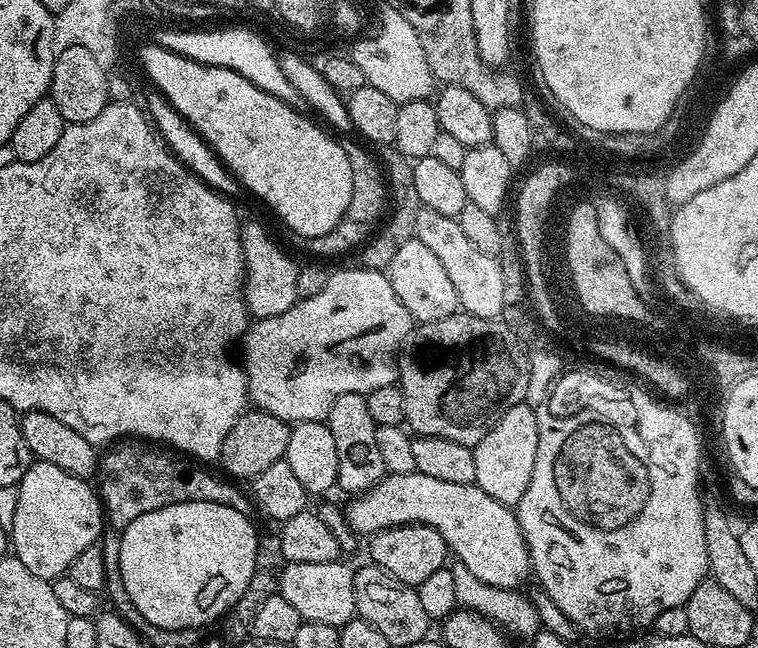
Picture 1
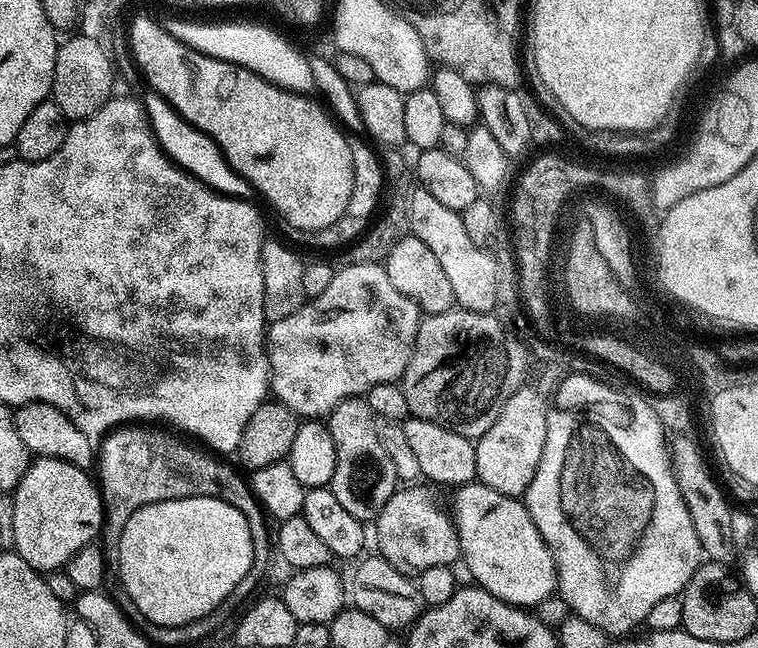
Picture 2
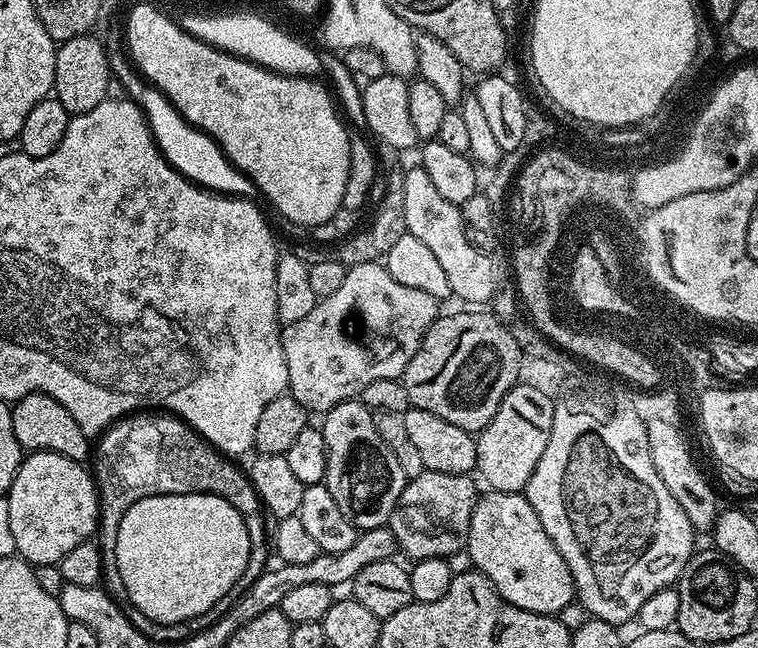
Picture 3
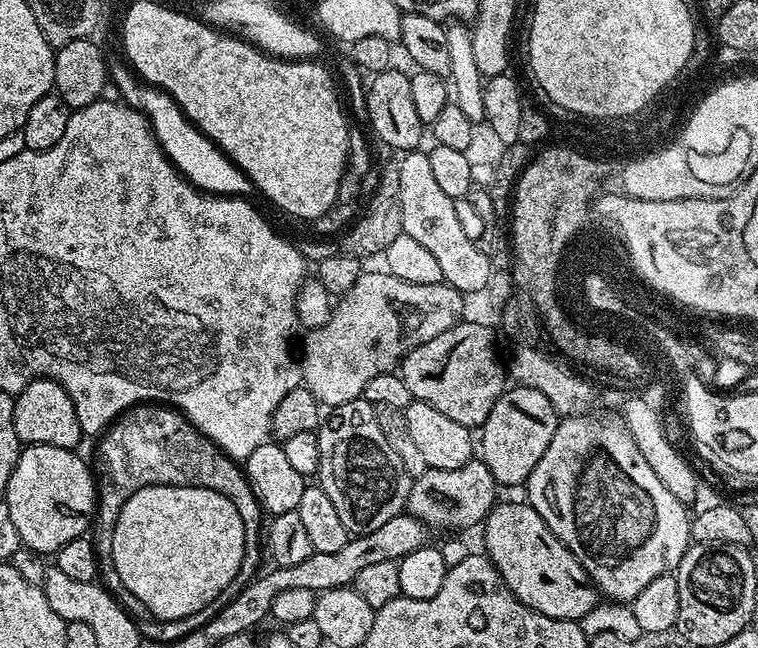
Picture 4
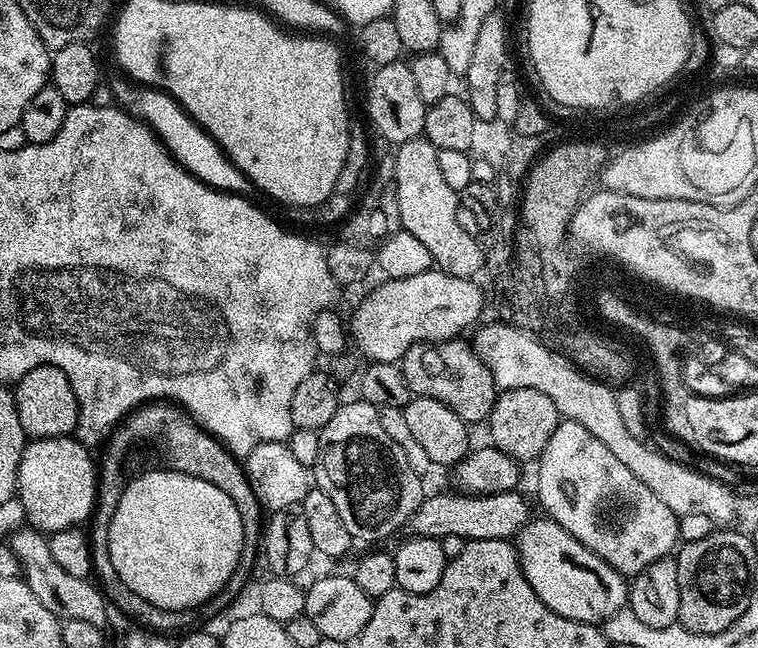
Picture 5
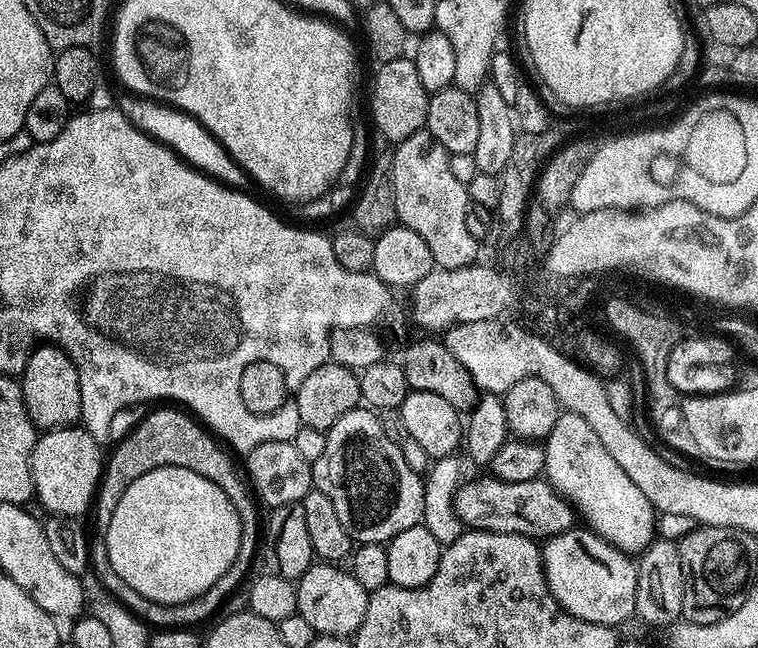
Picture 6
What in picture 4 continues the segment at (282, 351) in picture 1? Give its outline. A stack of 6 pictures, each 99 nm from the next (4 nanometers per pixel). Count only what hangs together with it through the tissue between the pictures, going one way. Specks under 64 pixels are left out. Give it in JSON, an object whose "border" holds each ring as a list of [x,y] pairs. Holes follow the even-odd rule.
{"border":[[[387,270],[361,271],[360,277],[348,287],[347,292],[335,301],[332,313],[322,328],[311,329],[304,340],[304,353],[299,353],[298,363],[303,387],[314,394],[325,409],[359,400],[364,395],[366,382],[383,372],[391,372],[408,353],[430,342],[444,329],[450,329],[462,316],[462,293],[449,284],[418,285],[393,276]]]}

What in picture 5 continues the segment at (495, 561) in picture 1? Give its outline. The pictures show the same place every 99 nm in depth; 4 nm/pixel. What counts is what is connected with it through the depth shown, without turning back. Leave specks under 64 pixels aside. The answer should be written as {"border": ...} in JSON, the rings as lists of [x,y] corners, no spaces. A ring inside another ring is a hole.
{"border":[[[547,518],[529,519],[528,523],[516,533],[514,537],[516,553],[520,555],[520,565],[526,574],[526,582],[534,586],[534,594],[554,610],[554,614],[562,614],[562,618],[577,620],[583,624],[596,624],[610,618],[619,608],[625,607],[628,603],[629,581],[620,575],[614,566],[607,564],[598,554],[586,550],[578,538],[574,538],[562,526],[558,526],[553,520]]]}

